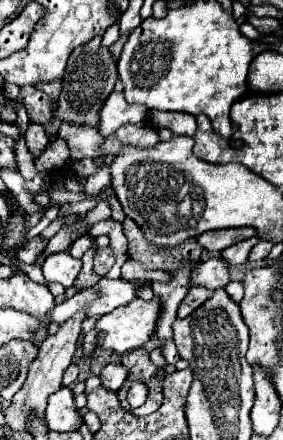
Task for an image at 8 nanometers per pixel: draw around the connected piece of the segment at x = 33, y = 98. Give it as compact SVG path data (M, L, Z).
M94 37L90 43L84 43L82 47L74 49L70 53L70 61L66 65L66 75L62 77L62 91L58 95L58 105L54 109L54 103L50 97L36 87L20 87L18 103L22 103L28 111L30 123L40 123L40 125L50 125L46 127L46 135L50 141L56 139L58 129L62 123L72 123L72 125L90 125L98 127L98 111L102 109L102 103L106 101L106 95L114 91L114 85L118 81L118 69L116 69L116 59L110 51L110 47L100 45L102 37Z

